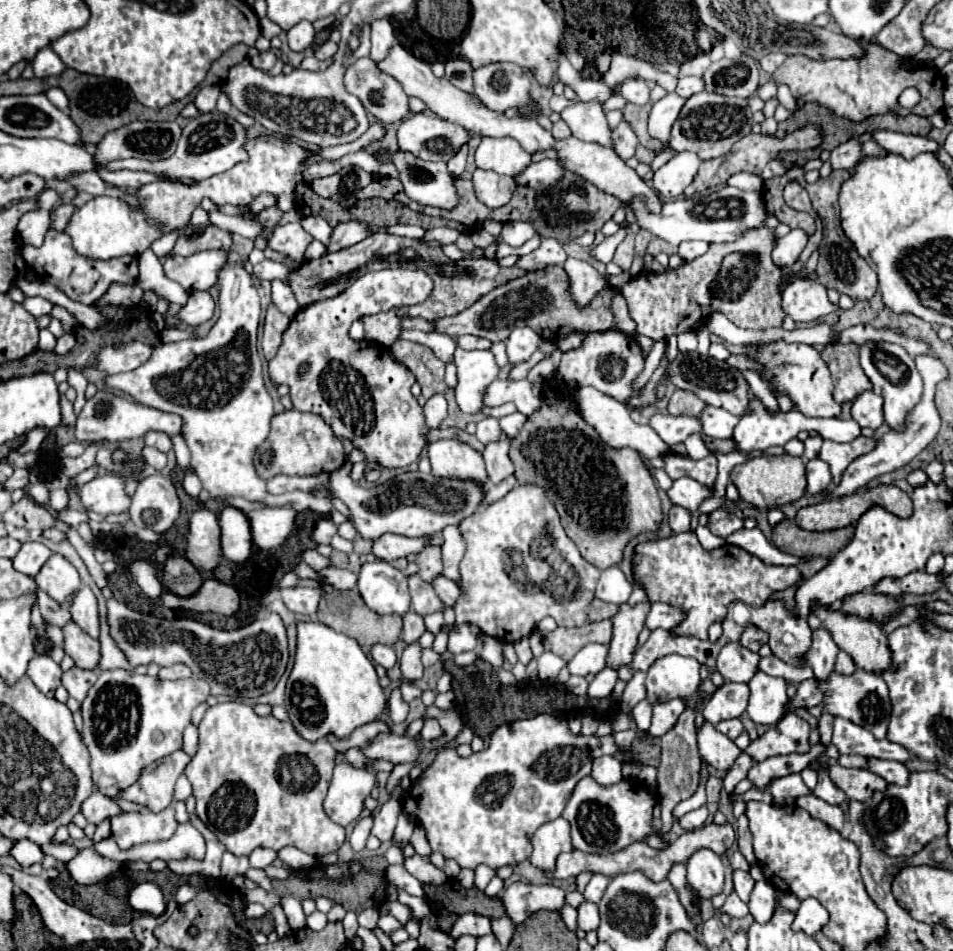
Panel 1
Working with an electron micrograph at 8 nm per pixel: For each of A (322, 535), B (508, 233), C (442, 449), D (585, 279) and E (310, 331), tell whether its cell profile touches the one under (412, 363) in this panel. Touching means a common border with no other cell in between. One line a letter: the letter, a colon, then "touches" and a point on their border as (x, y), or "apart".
A: apart
B: apart
C: apart
D: apart
E: touches (402, 364)

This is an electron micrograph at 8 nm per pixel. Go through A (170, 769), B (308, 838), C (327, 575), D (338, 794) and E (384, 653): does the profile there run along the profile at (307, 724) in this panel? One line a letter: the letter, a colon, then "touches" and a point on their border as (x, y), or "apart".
A: apart
B: touches (301, 734)
C: apart
D: apart
E: touches (371, 659)

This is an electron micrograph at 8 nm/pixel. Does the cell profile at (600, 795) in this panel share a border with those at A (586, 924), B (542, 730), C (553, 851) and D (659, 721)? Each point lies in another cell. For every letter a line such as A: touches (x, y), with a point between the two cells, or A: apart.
A: apart
B: touches (572, 793)
C: touches (569, 830)
D: apart

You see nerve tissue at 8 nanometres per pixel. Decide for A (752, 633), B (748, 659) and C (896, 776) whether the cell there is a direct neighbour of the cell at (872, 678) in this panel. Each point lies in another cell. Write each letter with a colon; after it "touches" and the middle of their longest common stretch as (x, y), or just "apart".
A: apart
B: apart
C: apart

